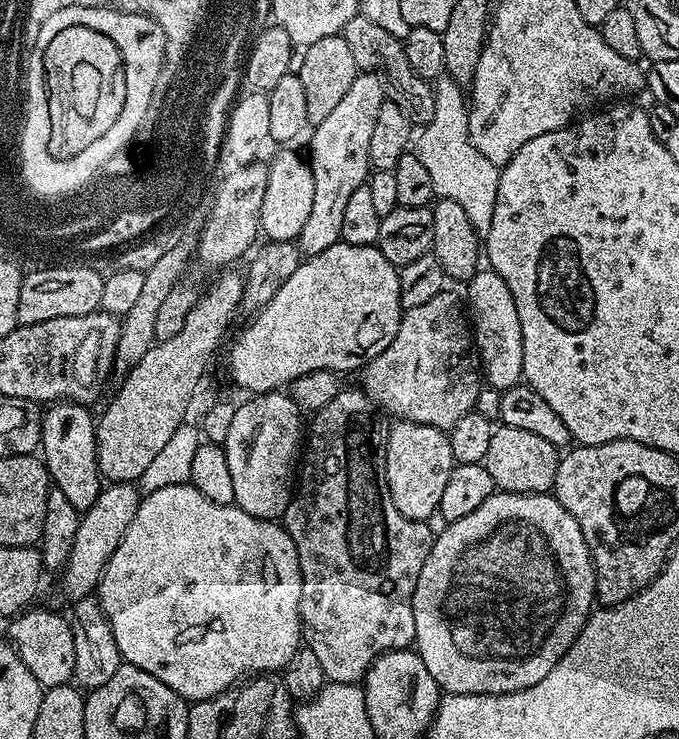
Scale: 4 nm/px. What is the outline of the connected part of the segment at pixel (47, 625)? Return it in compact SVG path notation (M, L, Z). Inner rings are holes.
M29 607L12 617L7 625L7 639L16 653L26 662L26 670L34 674L41 688L47 690L54 686L69 683L75 674L74 668L74 634L72 625L56 612L47 612L44 608Z

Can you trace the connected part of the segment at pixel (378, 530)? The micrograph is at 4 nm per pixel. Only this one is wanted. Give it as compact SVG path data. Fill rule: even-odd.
M345 387L331 402L326 402L322 410L318 410L311 417L312 425L306 428L306 443L302 448L302 459L298 464L298 483L294 488L294 495L282 517L282 526L290 534L294 546L298 550L298 566L302 574L302 602L300 603L300 622L303 643L318 657L322 665L325 681L334 684L360 684L370 670L370 666L384 652L391 652L393 648L411 649L416 643L414 630L414 614L412 613L412 599L414 590L418 586L418 574L422 574L422 566L432 549L434 531L432 524L422 520L407 520L394 506L387 486L386 478L386 446L389 429L380 421L381 413L371 396L359 387Z

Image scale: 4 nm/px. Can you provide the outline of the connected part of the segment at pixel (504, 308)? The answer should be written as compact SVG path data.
M491 270L476 271L471 280L467 281L466 288L470 327L474 333L483 379L489 388L513 388L515 384L521 383L524 375L522 322L518 322L518 306L514 306L514 294L510 294L510 286L502 282L500 275Z

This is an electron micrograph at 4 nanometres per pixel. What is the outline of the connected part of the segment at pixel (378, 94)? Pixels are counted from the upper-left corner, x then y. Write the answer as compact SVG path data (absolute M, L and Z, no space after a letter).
M361 71L354 78L350 90L338 102L338 107L321 124L311 129L312 177L314 178L314 202L310 205L310 215L302 234L298 237L298 247L305 257L322 254L330 246L341 243L342 217L346 211L346 201L354 195L354 190L365 187L370 175L368 155L370 137L374 134L374 121L378 110L382 110L386 99L386 85L375 72Z

